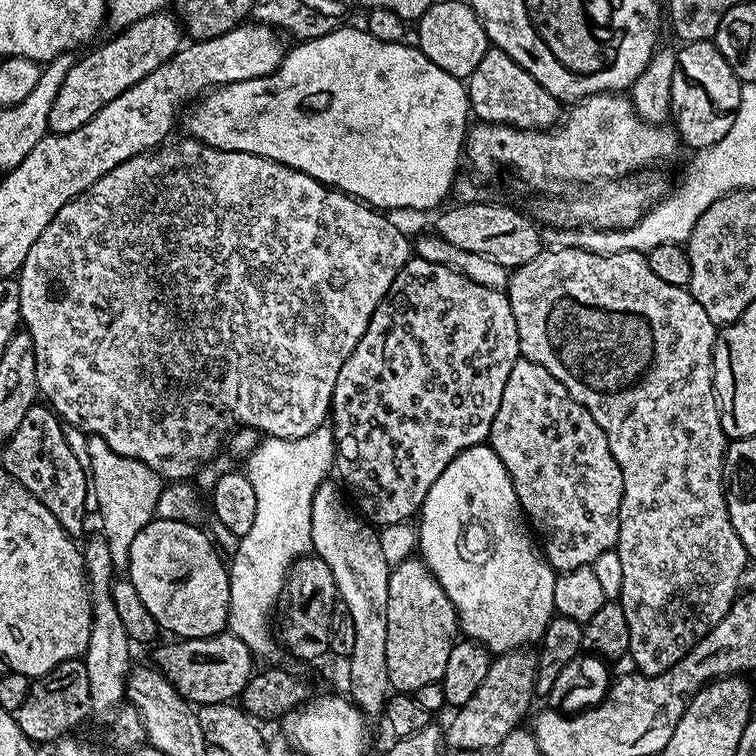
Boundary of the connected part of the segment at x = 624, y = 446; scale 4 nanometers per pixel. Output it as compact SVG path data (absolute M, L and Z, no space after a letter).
M552 248L551 250L541 250L530 262L511 269L506 295L510 302L510 310L514 314L514 322L518 326L521 357L530 362L534 362L538 366L542 366L546 370L550 370L550 374L554 374L554 378L558 378L558 382L562 382L562 386L566 386L568 393L590 413L594 418L594 422L598 422L598 426L602 426L602 430L606 433L608 441L610 442L610 454L614 454L614 462L618 462L618 466L622 470L624 493L622 494L622 502L620 503L620 537L618 538L614 551L618 554L618 558L622 558L622 590L620 591L619 602L622 606L622 610L626 610L626 622L630 625L630 646L628 647L628 654L632 655L634 662L637 663L636 671L639 675L657 676L658 674L662 674L666 670L670 670L674 667L682 658L686 658L688 651L698 642L702 642L702 638L706 638L706 634L710 634L710 630L714 630L714 626L718 626L718 622L722 622L722 618L726 618L726 614L732 609L732 603L741 595L740 579L744 576L744 567L750 563L746 546L742 546L742 538L738 538L738 534L730 522L730 514L726 506L726 498L724 497L724 450L726 447L726 437L722 430L720 406L716 403L716 387L714 386L714 346L716 345L718 325L714 322L710 322L710 317L706 314L706 310L702 310L702 306L692 297L692 293L688 288L670 286L670 282L662 282L662 278L657 278L657 276L654 275L654 270L650 270L648 257L643 252L619 252L618 254L606 254L603 256L597 252L587 252L581 248Z

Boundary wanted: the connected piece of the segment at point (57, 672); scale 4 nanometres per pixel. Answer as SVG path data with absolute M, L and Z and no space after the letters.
M83 659L67 660L58 666L54 666L54 670L50 670L45 676L37 676L32 680L32 692L26 698L26 702L22 702L22 706L14 713L18 726L22 726L22 734L26 734L26 738L30 738L37 745L51 745L60 739L61 736L67 736L83 722L92 712L92 699L90 698L90 677L86 672L86 666Z

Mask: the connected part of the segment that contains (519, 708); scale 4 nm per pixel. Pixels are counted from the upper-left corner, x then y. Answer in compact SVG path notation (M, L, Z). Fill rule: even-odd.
M517 650L497 655L482 686L478 686L470 702L455 709L452 721L443 729L444 742L452 750L496 750L516 727L521 725L532 700L536 696L536 656L528 650Z

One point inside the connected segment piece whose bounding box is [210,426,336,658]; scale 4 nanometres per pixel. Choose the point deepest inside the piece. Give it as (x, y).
(285, 473)

